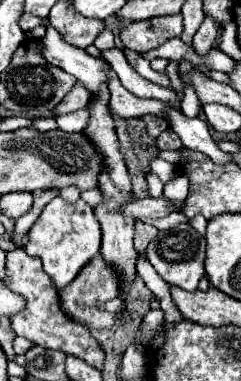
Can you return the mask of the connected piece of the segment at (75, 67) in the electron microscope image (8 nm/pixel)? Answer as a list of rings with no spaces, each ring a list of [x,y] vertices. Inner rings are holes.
[[[46,26],[46,36],[42,38],[42,44],[44,58],[50,64],[56,64],[64,72],[72,74],[78,84],[82,84],[90,92],[100,92],[100,86],[108,84],[108,72],[112,70],[112,66],[104,58],[90,56],[82,48],[66,44],[52,26]]]

